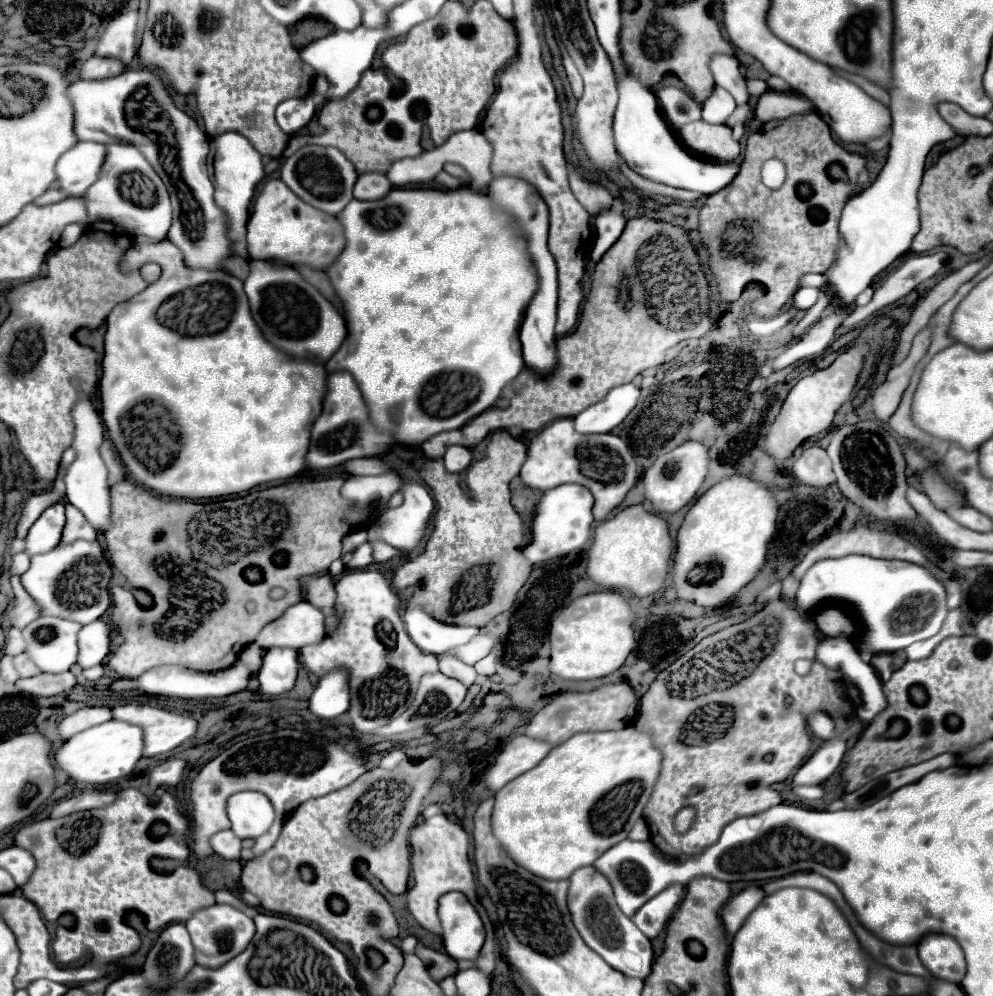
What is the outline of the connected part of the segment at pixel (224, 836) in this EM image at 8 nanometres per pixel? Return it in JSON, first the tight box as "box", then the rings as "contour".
{"box":[210,830,242,860],"contour":[[[222,830],[210,838],[212,850],[224,860],[238,860],[242,850],[242,841],[234,836],[232,830]]]}

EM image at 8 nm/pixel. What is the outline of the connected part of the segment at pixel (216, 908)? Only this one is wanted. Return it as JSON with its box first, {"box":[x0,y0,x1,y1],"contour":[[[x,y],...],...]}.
{"box":[184,904,254,968],"contour":[[[214,904],[194,912],[194,916],[184,924],[190,932],[192,944],[196,948],[196,962],[206,968],[218,968],[228,960],[236,958],[254,936],[254,922],[244,912],[228,904]]]}

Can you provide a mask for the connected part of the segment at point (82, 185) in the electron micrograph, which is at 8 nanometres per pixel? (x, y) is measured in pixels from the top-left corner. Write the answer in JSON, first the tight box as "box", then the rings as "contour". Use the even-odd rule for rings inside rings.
{"box":[56,142,104,196],"contour":[[[78,142],[74,148],[62,154],[56,164],[60,190],[64,190],[68,196],[82,196],[94,184],[94,180],[98,180],[104,158],[104,144]]]}

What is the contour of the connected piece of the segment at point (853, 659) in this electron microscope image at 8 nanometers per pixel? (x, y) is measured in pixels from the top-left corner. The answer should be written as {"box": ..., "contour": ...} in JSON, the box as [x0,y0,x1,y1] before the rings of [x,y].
{"box":[818,638,888,724],"contour":[[[822,638],[818,646],[818,660],[828,668],[844,672],[856,684],[862,694],[862,706],[856,710],[860,720],[870,724],[880,712],[886,710],[888,702],[882,690],[882,680],[878,672],[858,656],[852,642]]]}

